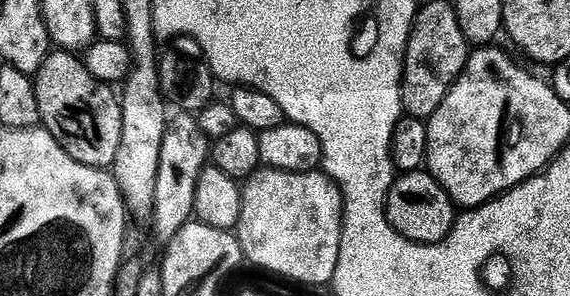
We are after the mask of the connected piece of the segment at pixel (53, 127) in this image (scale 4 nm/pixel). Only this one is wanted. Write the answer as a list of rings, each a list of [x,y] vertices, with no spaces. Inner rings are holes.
[[[52,50],[33,77],[40,124],[78,164],[103,170],[115,164],[121,145],[121,99],[116,88],[97,81],[78,54]]]

